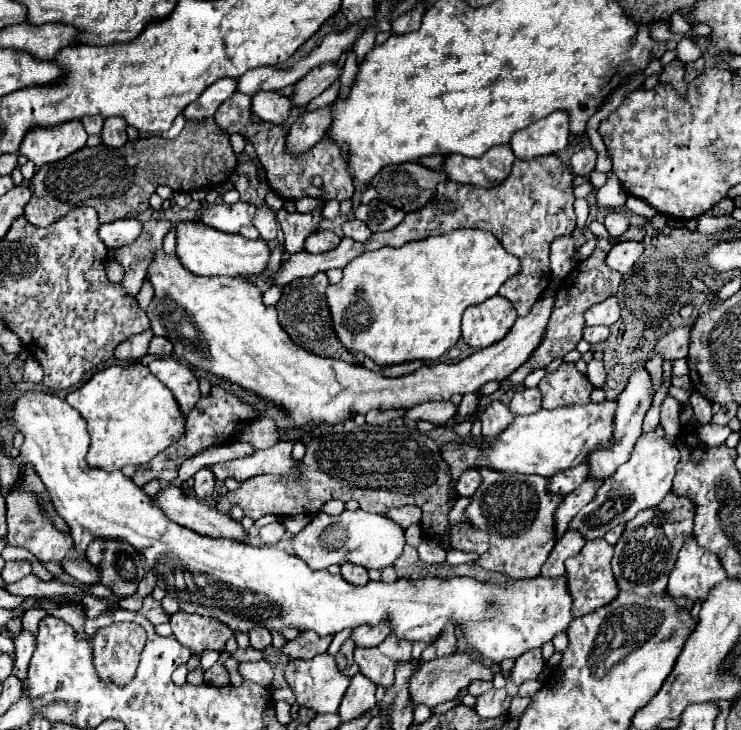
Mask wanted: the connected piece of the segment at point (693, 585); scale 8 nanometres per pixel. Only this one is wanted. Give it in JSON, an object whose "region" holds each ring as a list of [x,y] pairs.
{"region":[[[691,536],[679,550],[667,590],[671,596],[705,600],[709,590],[721,580],[725,580],[725,568],[721,568],[717,554],[701,548]]]}

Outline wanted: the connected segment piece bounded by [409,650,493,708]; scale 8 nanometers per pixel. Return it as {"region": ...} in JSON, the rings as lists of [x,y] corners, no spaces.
{"region":[[[457,650],[457,652],[453,652],[453,656],[437,658],[437,660],[431,660],[431,662],[421,662],[419,670],[411,678],[409,690],[411,690],[415,706],[417,704],[427,704],[429,708],[435,708],[441,702],[457,698],[459,690],[467,688],[473,680],[493,680],[493,672],[481,660]]]}

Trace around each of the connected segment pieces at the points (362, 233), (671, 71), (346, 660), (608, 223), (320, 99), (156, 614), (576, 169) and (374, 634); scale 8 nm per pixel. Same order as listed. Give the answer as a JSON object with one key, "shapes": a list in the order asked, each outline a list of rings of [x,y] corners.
{"shapes":[[[[349,218],[345,224],[343,224],[343,234],[349,236],[349,238],[357,238],[357,240],[369,240],[371,236],[371,230],[361,222],[361,220],[355,220],[355,218]]],[[[673,60],[671,64],[665,66],[665,70],[663,70],[663,74],[659,76],[659,80],[665,82],[665,84],[671,84],[673,90],[675,90],[681,98],[685,98],[687,84],[685,84],[685,80],[683,80],[683,74],[685,74],[685,66],[683,66],[683,62]]],[[[347,640],[347,642],[341,646],[339,654],[337,654],[337,664],[343,668],[343,672],[345,672],[349,678],[359,672],[357,664],[355,664],[355,660],[353,660],[353,650],[355,650],[353,640]]],[[[613,210],[611,214],[607,214],[605,216],[605,228],[607,228],[607,232],[611,234],[611,236],[621,236],[621,234],[625,234],[627,232],[627,228],[629,228],[629,216],[625,214],[625,212],[617,212],[617,210]]],[[[340,80],[335,81],[327,90],[313,99],[304,109],[304,112],[315,111],[331,104],[338,96]]],[[[147,596],[143,600],[143,608],[139,610],[151,624],[161,624],[161,622],[169,622],[169,614],[163,610],[161,602],[153,600],[153,596]]],[[[585,146],[573,154],[571,170],[575,176],[589,176],[591,170],[595,168],[595,162],[597,162],[597,152],[591,146]]],[[[381,624],[381,628],[367,628],[367,626],[365,628],[355,628],[353,634],[351,634],[355,644],[365,646],[365,648],[381,644],[387,636],[389,636],[389,628],[385,628],[385,624]]]]}

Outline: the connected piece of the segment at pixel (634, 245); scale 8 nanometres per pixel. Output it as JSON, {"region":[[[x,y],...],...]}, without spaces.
{"region":[[[619,242],[607,254],[607,266],[621,272],[621,274],[625,274],[633,268],[633,264],[639,260],[643,250],[645,248],[643,248],[641,242]]]}

